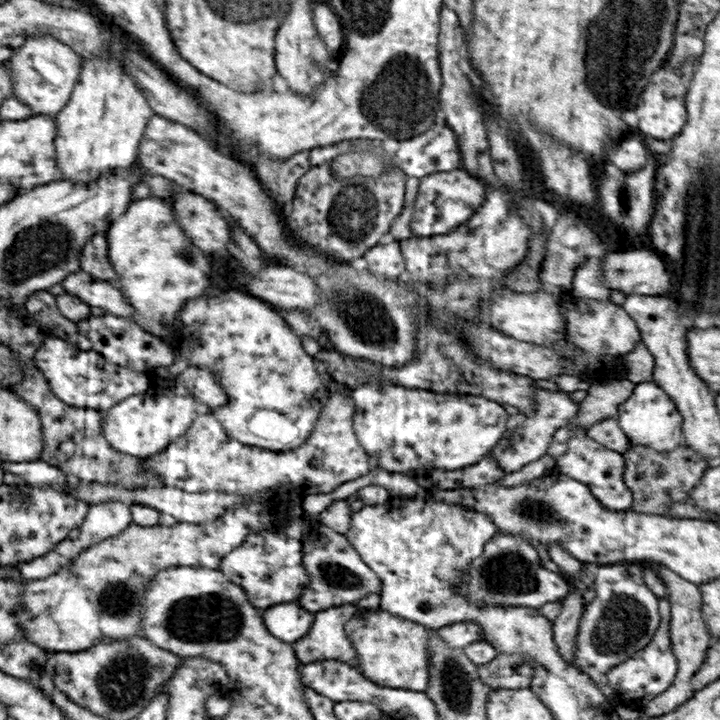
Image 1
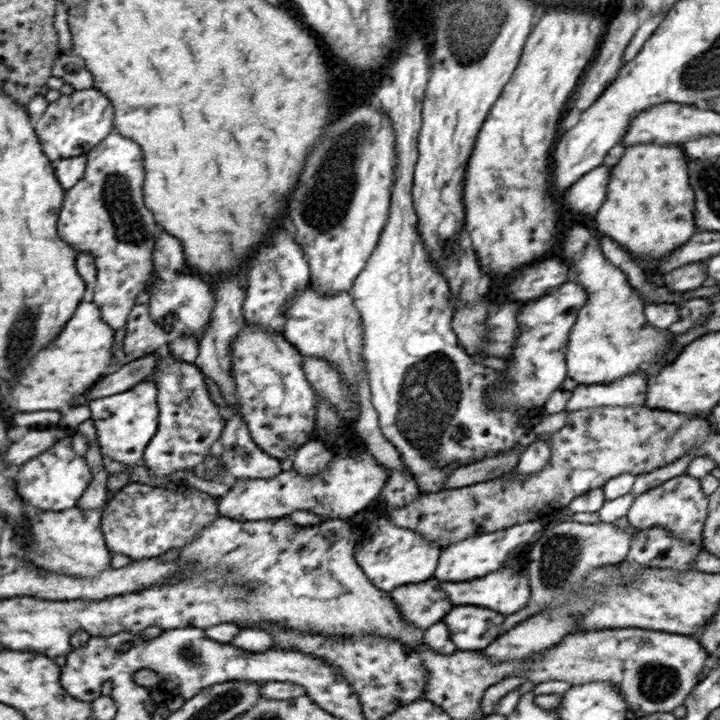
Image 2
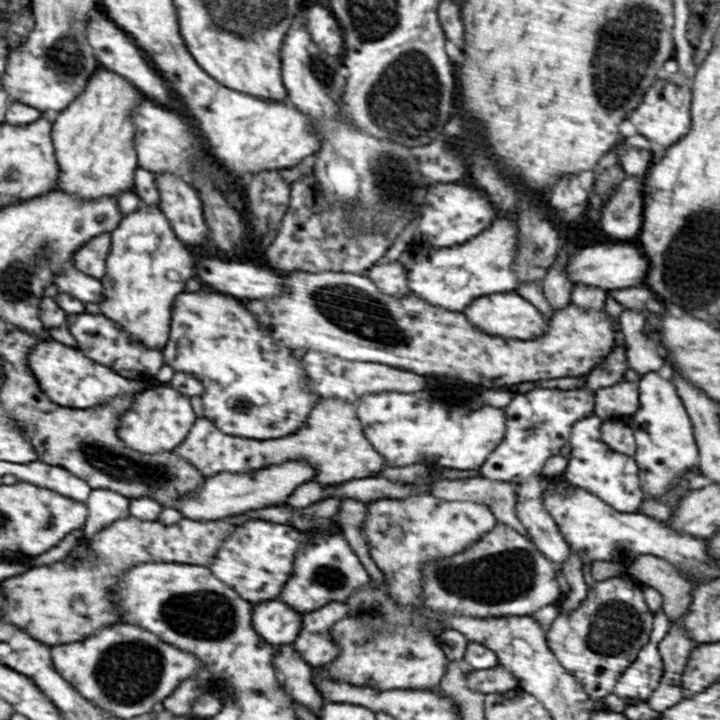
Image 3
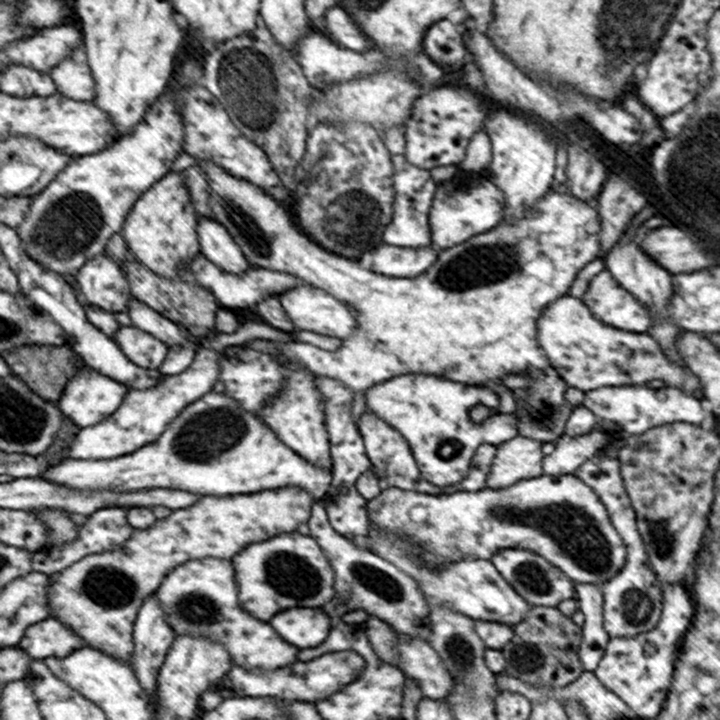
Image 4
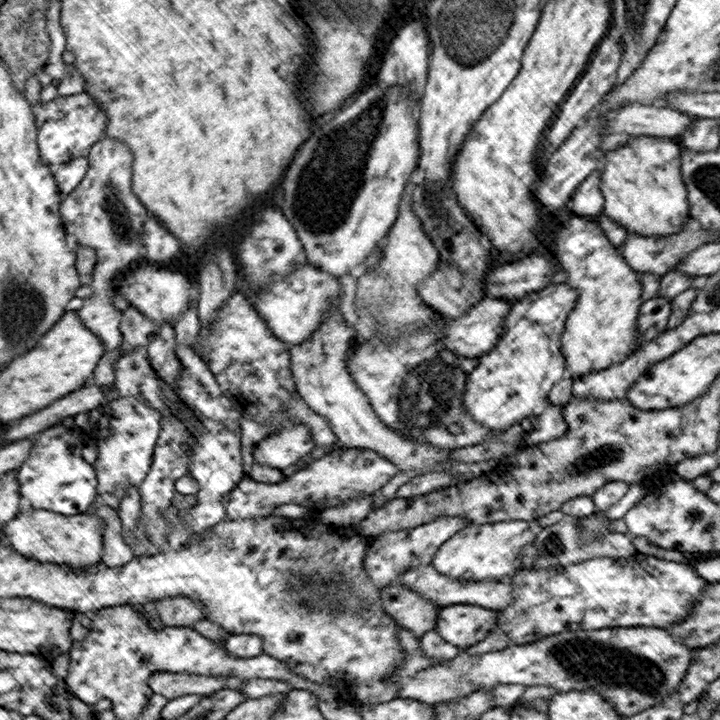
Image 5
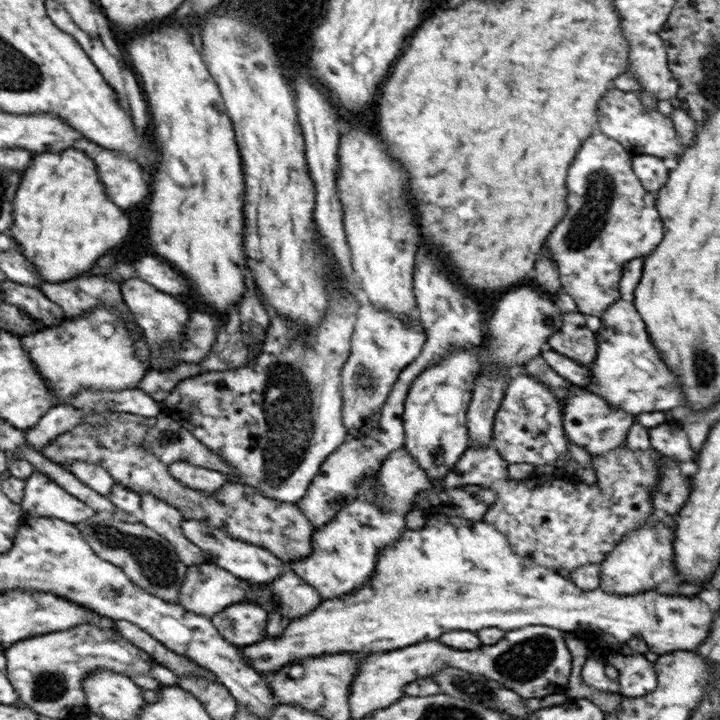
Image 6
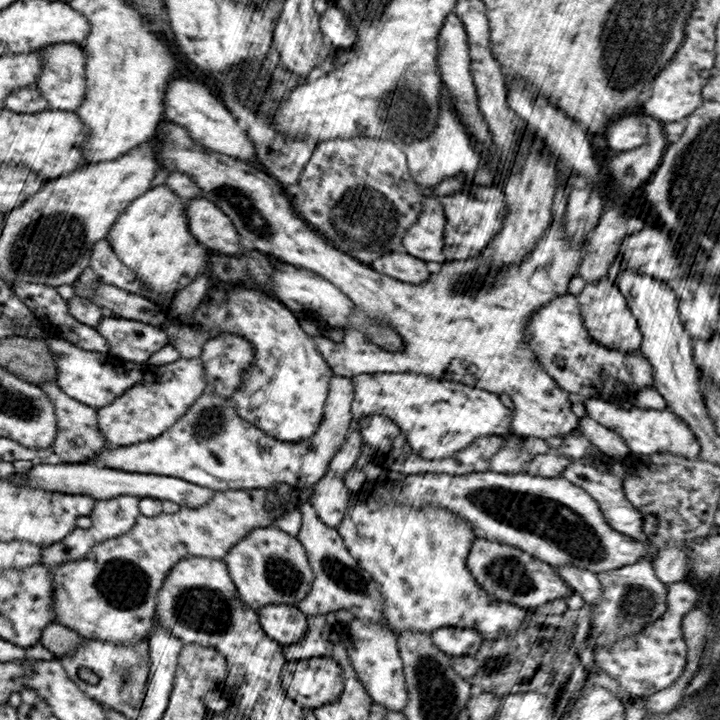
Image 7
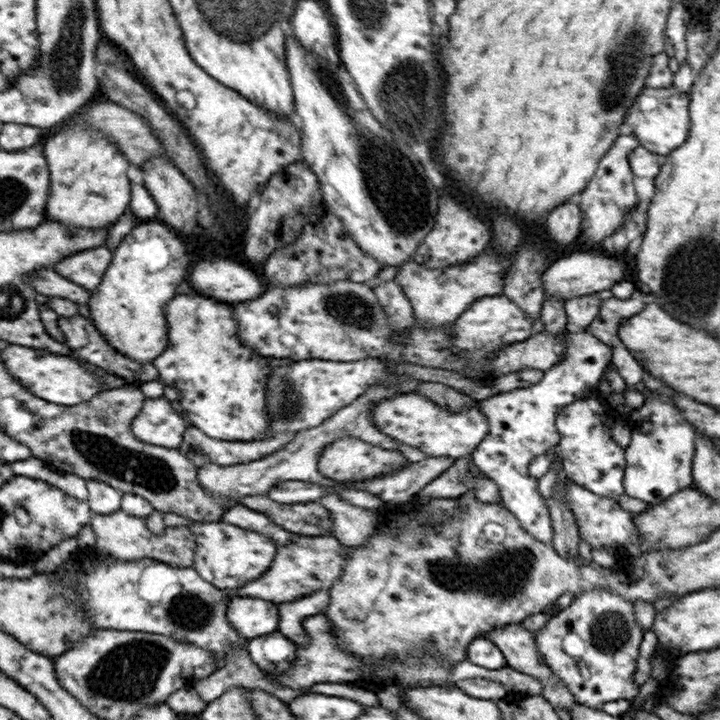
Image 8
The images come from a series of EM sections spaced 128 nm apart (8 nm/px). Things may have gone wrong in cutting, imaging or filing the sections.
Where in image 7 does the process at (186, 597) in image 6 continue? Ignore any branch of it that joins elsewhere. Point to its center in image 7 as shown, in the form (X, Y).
(336, 580)

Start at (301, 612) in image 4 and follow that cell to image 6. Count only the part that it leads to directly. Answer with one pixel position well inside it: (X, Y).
(241, 625)

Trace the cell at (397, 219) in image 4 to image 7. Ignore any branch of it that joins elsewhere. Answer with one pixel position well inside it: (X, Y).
(425, 243)

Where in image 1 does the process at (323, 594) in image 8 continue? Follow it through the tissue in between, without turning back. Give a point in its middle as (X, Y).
(328, 640)

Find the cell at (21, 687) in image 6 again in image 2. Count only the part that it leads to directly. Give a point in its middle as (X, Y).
(654, 672)

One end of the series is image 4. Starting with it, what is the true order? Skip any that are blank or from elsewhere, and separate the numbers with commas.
4, 7, 1, 3, 8, 5, 2, 6

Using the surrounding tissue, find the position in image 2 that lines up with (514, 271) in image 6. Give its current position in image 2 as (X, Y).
(205, 271)

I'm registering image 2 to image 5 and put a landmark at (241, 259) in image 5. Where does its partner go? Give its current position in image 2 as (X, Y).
(246, 258)

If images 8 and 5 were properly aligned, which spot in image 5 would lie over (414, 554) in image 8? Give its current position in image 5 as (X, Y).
(304, 562)

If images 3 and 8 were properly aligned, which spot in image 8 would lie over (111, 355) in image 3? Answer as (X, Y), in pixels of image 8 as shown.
(110, 358)

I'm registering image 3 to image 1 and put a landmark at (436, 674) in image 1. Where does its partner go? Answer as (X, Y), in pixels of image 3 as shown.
(438, 677)

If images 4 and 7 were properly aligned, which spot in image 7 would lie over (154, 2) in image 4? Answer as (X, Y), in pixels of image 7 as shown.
(156, 11)

